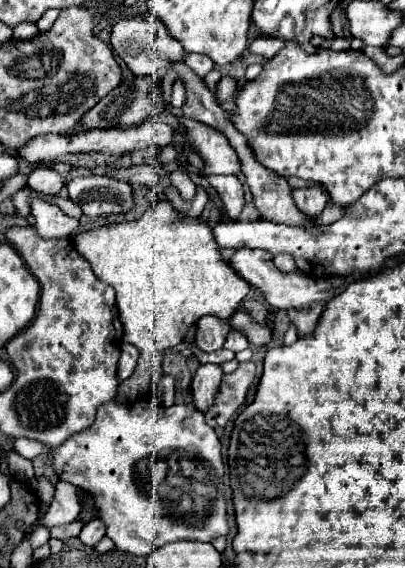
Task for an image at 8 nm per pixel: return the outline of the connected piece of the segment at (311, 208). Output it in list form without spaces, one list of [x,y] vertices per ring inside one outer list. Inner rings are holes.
[[[308,187],[308,189],[294,189],[292,197],[296,201],[296,205],[300,207],[302,213],[306,213],[308,217],[318,217],[322,213],[322,209],[328,203],[326,191],[320,187]]]

